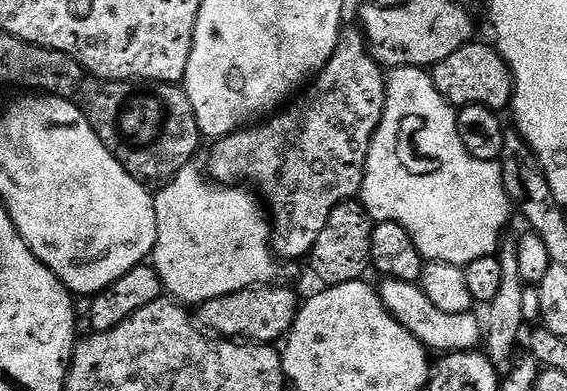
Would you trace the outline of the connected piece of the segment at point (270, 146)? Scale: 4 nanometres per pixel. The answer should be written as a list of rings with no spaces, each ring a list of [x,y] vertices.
[[[343,27],[332,58],[293,103],[265,122],[213,141],[210,168],[208,164],[209,179],[219,186],[253,186],[257,189],[257,195],[264,201],[272,221],[274,255],[279,261],[305,261],[316,246],[316,238],[320,238],[320,230],[328,226],[332,210],[361,193],[368,150],[386,105],[386,78],[382,65],[371,58],[361,31],[357,27]]]

